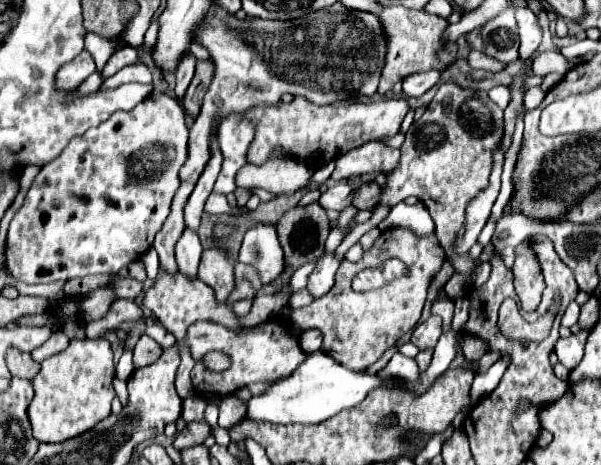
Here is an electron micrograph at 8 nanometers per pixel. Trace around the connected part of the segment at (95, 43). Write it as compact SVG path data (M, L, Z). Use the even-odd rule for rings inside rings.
M87 34L85 38L85 50L91 52L95 64L97 64L97 70L101 70L105 66L105 62L111 58L113 50L117 46L117 40L111 42L111 40L105 40L105 38L99 38L97 34Z

